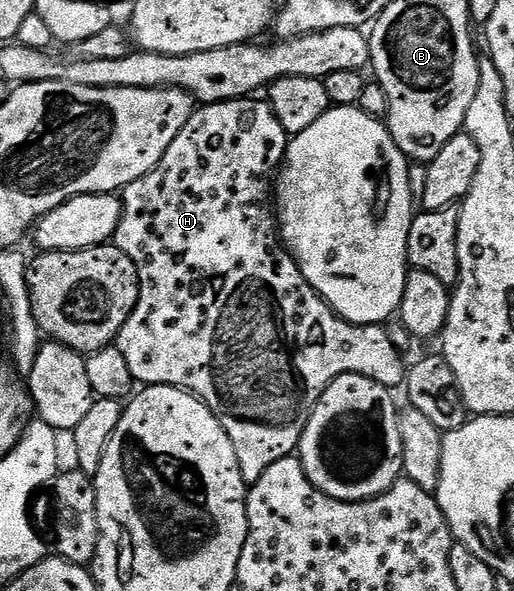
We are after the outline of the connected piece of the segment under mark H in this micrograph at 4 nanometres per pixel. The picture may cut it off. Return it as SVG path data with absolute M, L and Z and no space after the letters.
M241 99L238 101L214 101L204 103L193 112L178 139L170 143L166 155L142 179L130 183L122 190L124 210L116 228L115 245L134 263L140 280L138 303L129 315L128 321L115 339L115 346L126 358L130 366L133 382L141 386L173 385L175 389L184 389L200 398L211 413L222 423L230 443L234 443L234 455L238 455L238 467L242 471L245 486L251 487L278 459L293 456L299 450L300 440L306 431L306 423L326 387L334 379L347 373L357 373L374 379L380 385L389 387L403 386L406 381L405 354L392 342L388 329L384 325L355 325L342 319L310 287L296 265L296 258L286 248L278 236L278 221L274 216L274 174L288 152L290 134L284 130L282 123L274 115L271 105L264 99Z

